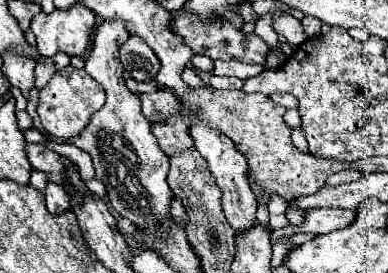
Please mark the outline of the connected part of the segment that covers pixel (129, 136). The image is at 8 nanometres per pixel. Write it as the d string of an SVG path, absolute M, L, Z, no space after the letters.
M109 19L95 27L93 49L85 61L85 71L107 91L107 101L95 115L91 115L83 133L67 139L67 143L77 145L93 157L97 179L105 183L113 209L133 225L147 229L165 241L169 237L169 229L173 227L169 213L173 193L167 185L169 157L161 151L159 141L151 133L149 121L141 115L139 97L125 87L121 77L123 67L119 63L119 45L127 39L129 33L123 19Z

